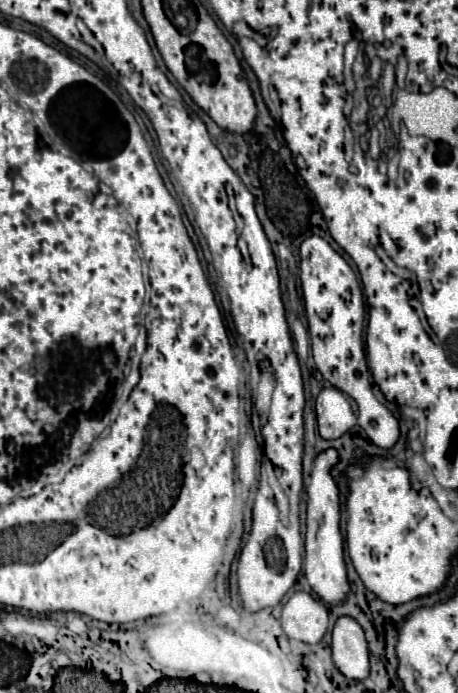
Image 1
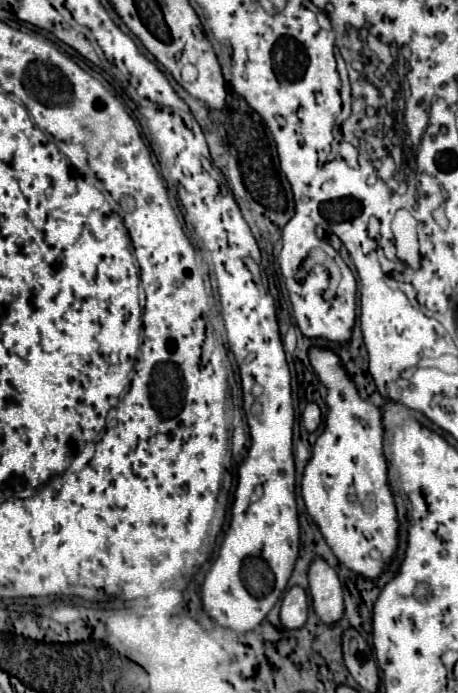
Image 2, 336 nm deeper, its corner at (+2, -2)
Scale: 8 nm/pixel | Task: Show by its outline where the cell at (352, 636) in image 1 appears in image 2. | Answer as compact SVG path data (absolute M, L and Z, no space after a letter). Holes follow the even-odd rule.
M314 558L308 570L308 580L312 606L318 618L326 624L338 622L344 612L344 602L342 602L342 584L336 572L328 566L324 558Z

